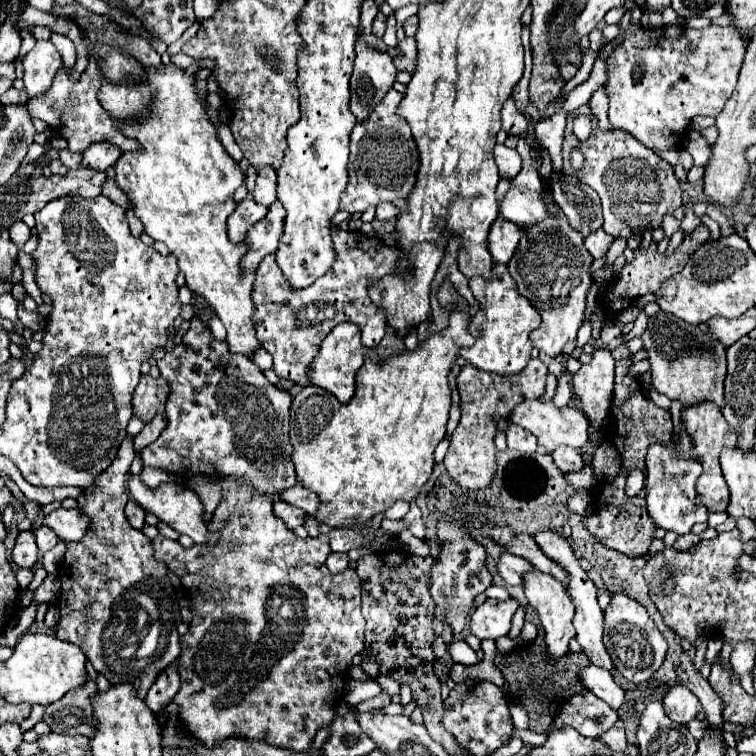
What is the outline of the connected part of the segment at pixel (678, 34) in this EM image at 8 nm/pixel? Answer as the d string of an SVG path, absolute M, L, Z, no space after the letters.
M629 12L619 20L623 40L613 46L607 62L605 92L609 96L609 122L613 128L625 130L643 142L651 150L673 150L681 144L689 122L695 116L717 116L725 102L731 98L739 70L743 64L747 44L741 40L739 32L729 26L709 26L703 30L693 30L687 26L663 26L663 28L641 28L631 24Z

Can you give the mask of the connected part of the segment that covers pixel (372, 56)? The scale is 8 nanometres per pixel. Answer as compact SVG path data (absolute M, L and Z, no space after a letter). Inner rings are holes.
M361 34L355 42L355 64L351 76L351 112L365 120L393 86L397 68L387 52L369 46Z

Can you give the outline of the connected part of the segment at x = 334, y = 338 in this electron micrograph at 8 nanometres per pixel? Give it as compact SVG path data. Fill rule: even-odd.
M339 324L331 330L331 334L323 340L321 344L321 352L315 358L309 376L313 380L315 386L321 386L325 390L329 390L331 394L335 394L335 398L339 402L347 402L351 400L351 396L355 394L355 374L357 370L363 366L365 356L369 356L369 350L361 344L361 332L355 324Z

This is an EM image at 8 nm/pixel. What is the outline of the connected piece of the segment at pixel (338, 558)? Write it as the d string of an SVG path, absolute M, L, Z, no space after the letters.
M329 554L329 558L327 558L327 568L329 568L329 572L331 574L339 574L339 572L343 572L345 568L349 566L349 558L347 558L347 554Z

